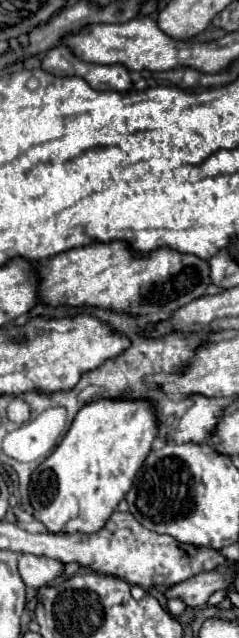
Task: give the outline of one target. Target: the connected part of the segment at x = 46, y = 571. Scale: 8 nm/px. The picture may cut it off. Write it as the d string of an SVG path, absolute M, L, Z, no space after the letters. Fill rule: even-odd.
M20 555L18 571L26 587L40 589L52 583L56 577L62 575L64 565L50 557L36 557L36 555Z

